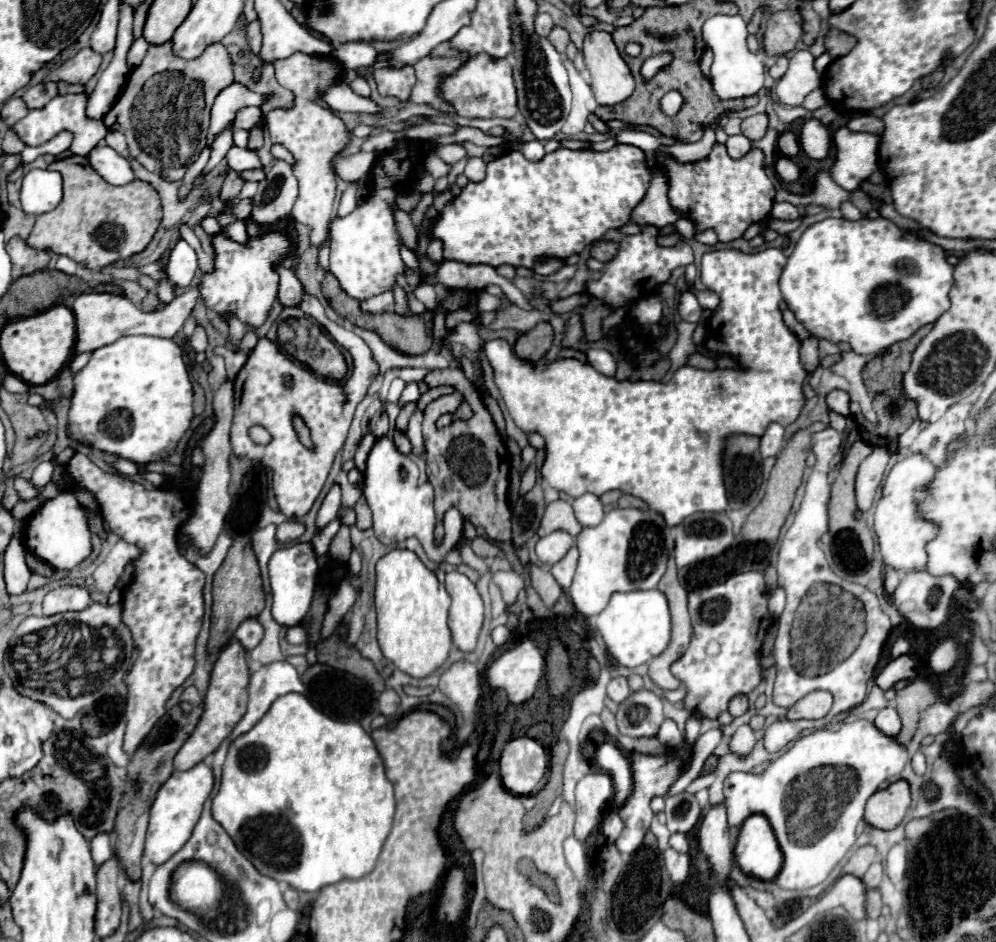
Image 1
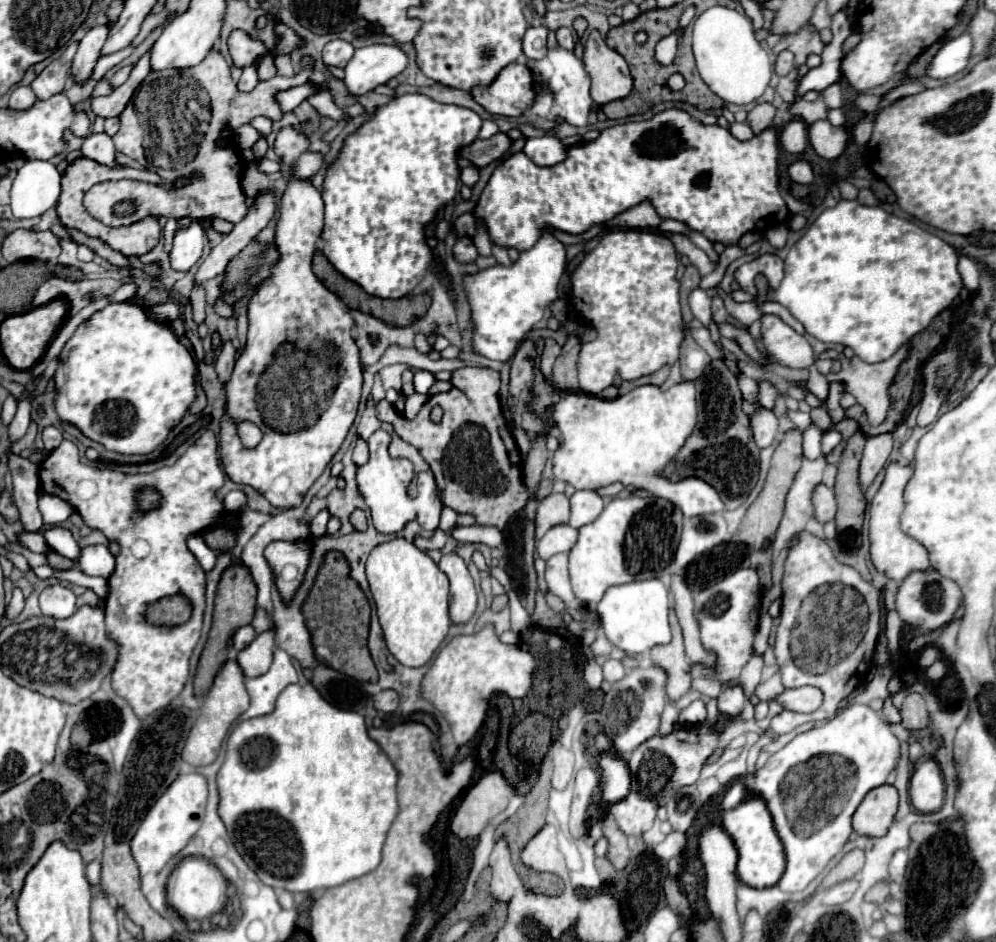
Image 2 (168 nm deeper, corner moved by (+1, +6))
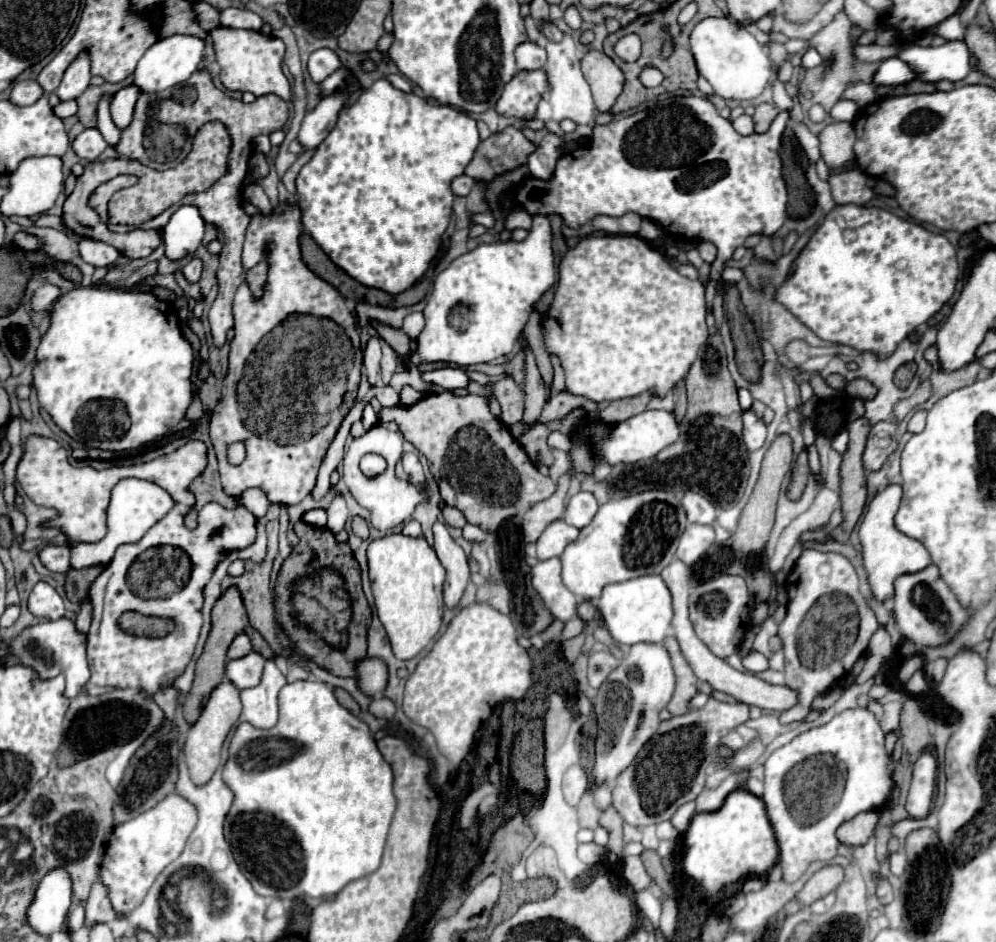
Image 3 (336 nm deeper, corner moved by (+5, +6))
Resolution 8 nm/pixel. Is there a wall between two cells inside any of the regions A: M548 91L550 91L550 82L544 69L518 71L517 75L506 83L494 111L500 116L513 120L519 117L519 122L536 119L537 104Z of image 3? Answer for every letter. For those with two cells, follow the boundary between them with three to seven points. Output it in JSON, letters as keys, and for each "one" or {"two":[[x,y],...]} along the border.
{"A":"one"}

